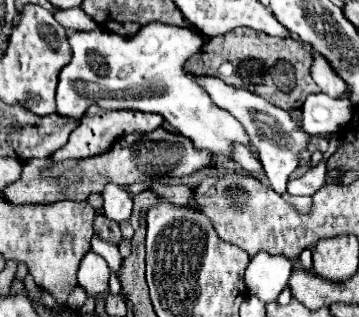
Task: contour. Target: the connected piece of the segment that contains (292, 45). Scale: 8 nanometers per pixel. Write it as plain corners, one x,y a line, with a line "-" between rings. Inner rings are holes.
252,32
250,40
252,40
252,46
244,46
244,44
232,46
230,44
230,48
226,48
228,44
222,44
218,54
216,54
216,48
212,48
214,52
200,50
196,56
192,56
186,62
184,68
188,74
194,74
194,76
218,76
226,84
246,88
246,90
262,96
264,100
268,100
268,102
272,102
284,110
302,108
306,96
320,92
320,88
316,88
316,82
310,76
312,54
306,52
300,42
296,42
292,38
288,38
288,40
272,38
272,36
264,38
258,32
-
224,62
232,64
238,74
236,72
234,74
220,74
218,70

